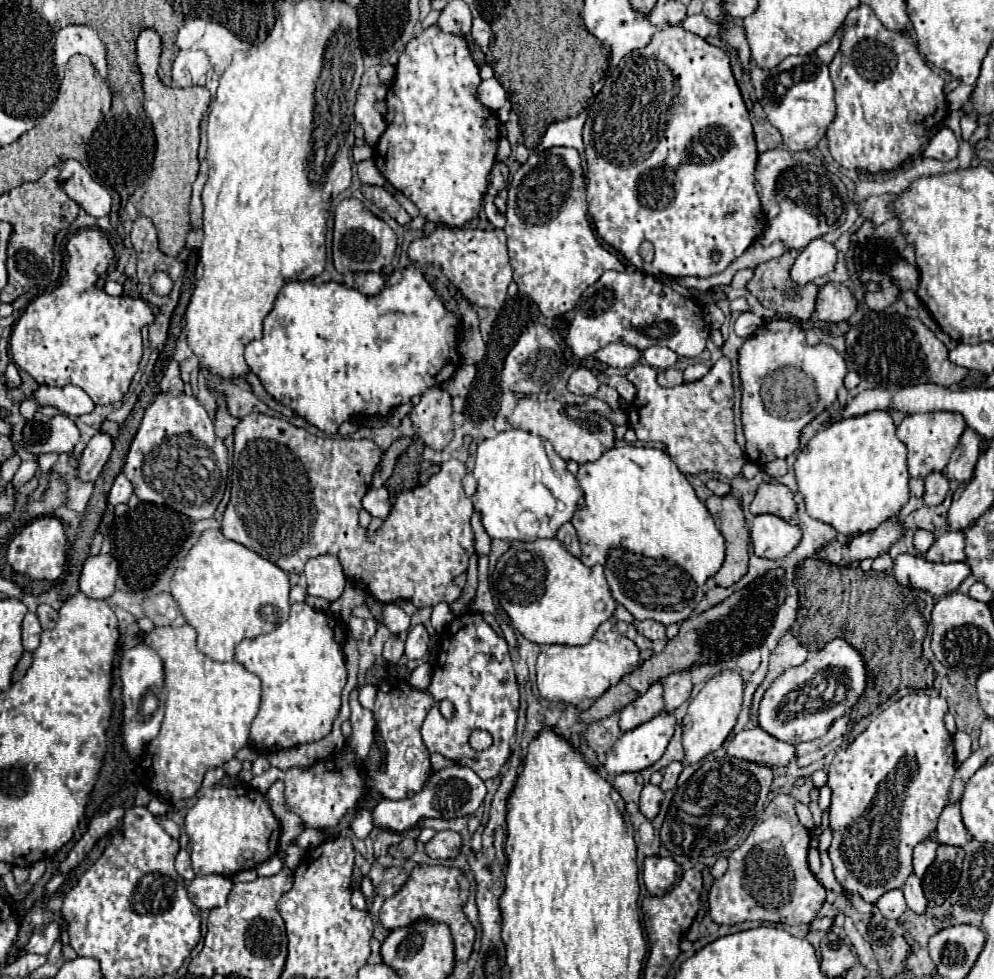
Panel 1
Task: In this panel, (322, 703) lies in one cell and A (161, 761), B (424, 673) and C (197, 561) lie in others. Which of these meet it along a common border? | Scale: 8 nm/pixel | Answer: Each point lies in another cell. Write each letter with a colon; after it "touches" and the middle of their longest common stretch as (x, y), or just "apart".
A: touches (260, 695)
B: apart
C: touches (262, 633)

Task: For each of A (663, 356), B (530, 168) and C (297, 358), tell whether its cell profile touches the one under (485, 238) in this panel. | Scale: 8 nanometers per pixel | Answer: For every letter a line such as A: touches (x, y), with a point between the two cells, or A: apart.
A: apart
B: touches (508, 255)
C: touches (414, 264)

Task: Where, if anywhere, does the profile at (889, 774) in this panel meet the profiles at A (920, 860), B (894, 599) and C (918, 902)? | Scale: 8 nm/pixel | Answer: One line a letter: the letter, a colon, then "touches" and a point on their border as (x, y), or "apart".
A: touches (913, 851)
B: touches (914, 689)
C: touches (905, 879)

